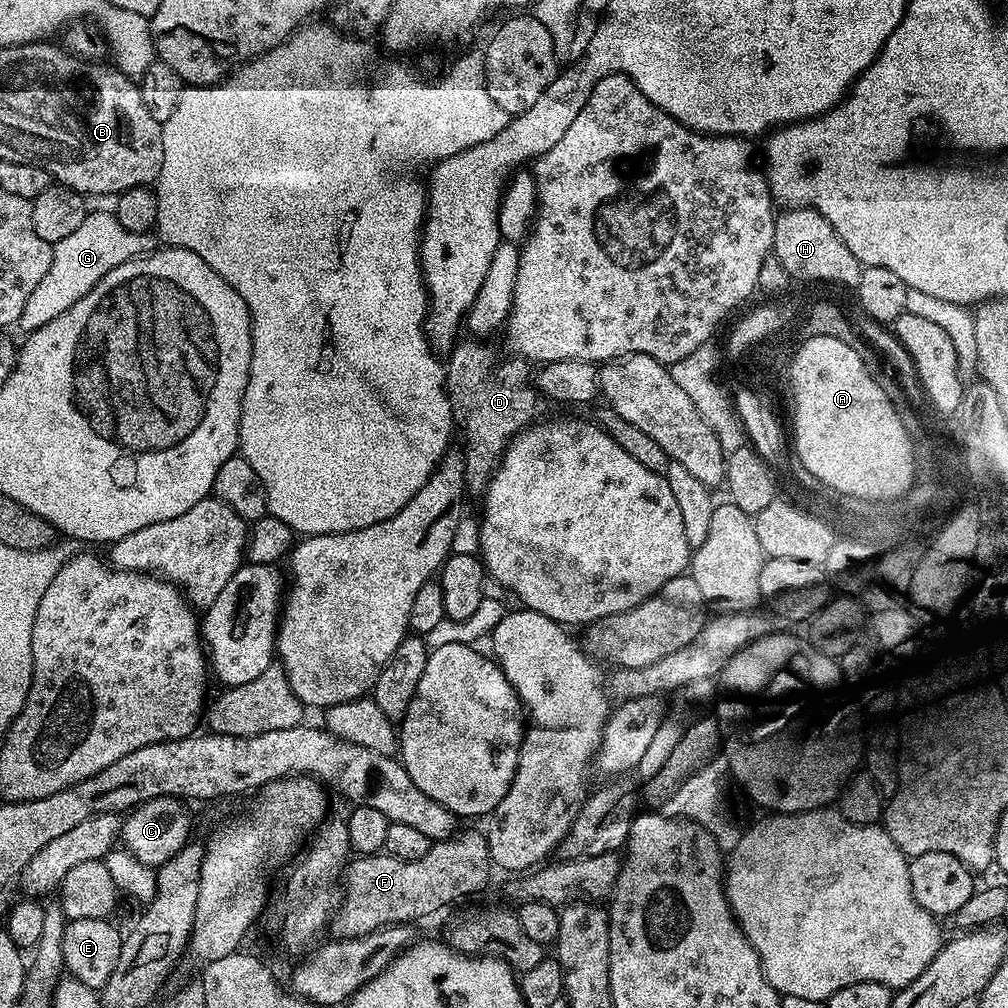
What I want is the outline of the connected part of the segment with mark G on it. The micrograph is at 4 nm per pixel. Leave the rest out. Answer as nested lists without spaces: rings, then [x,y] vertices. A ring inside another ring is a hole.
[[[89,211],[88,217],[82,222],[82,226],[78,226],[78,230],[71,232],[67,238],[62,238],[62,242],[52,245],[50,270],[46,270],[42,282],[38,282],[34,294],[30,294],[26,306],[22,306],[22,314],[18,321],[21,333],[27,334],[46,326],[46,322],[58,318],[58,314],[62,314],[62,310],[70,310],[70,306],[74,306],[74,302],[78,302],[78,298],[86,298],[86,294],[90,294],[90,290],[94,290],[94,286],[98,286],[98,282],[102,282],[102,278],[106,278],[106,274],[110,274],[110,270],[114,270],[114,266],[122,266],[122,262],[130,262],[138,259],[139,256],[146,256],[150,252],[155,252],[157,247],[158,240],[152,232],[126,230],[126,226],[122,226],[122,222],[111,211]]]

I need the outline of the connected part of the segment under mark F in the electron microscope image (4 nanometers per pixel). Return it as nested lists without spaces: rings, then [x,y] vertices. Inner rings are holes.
[[[457,831],[449,840],[438,840],[432,849],[417,860],[399,860],[396,856],[377,854],[353,859],[342,873],[342,899],[340,908],[330,921],[333,937],[345,940],[355,936],[365,936],[379,928],[391,928],[393,924],[411,925],[412,920],[432,916],[455,900],[464,900],[475,892],[480,892],[488,884],[488,875],[494,872],[492,855],[488,849],[488,837],[483,831]]]

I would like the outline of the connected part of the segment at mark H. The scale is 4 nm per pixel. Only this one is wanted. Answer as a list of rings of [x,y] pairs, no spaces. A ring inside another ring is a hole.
[[[789,208],[777,215],[772,251],[793,281],[821,280],[830,286],[846,282],[851,290],[860,281],[862,266],[858,258],[846,250],[846,242],[838,238],[834,226],[830,226],[830,222],[813,208]]]

